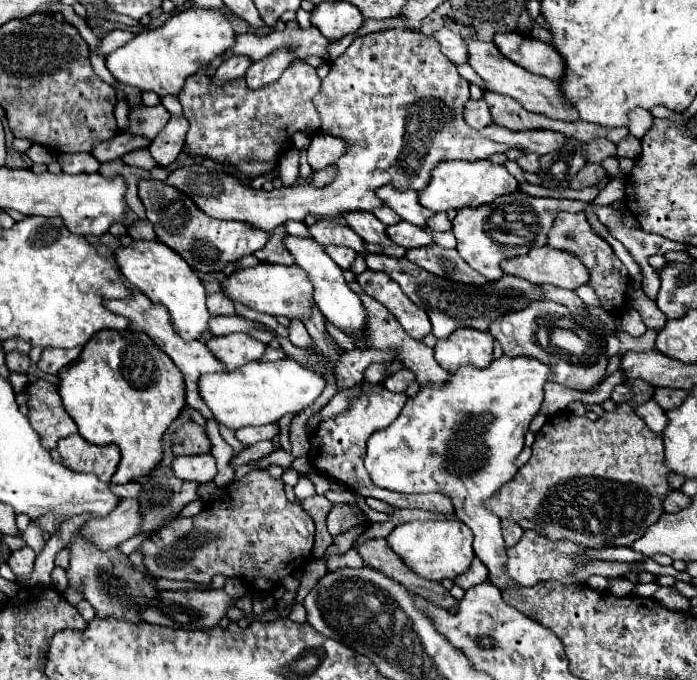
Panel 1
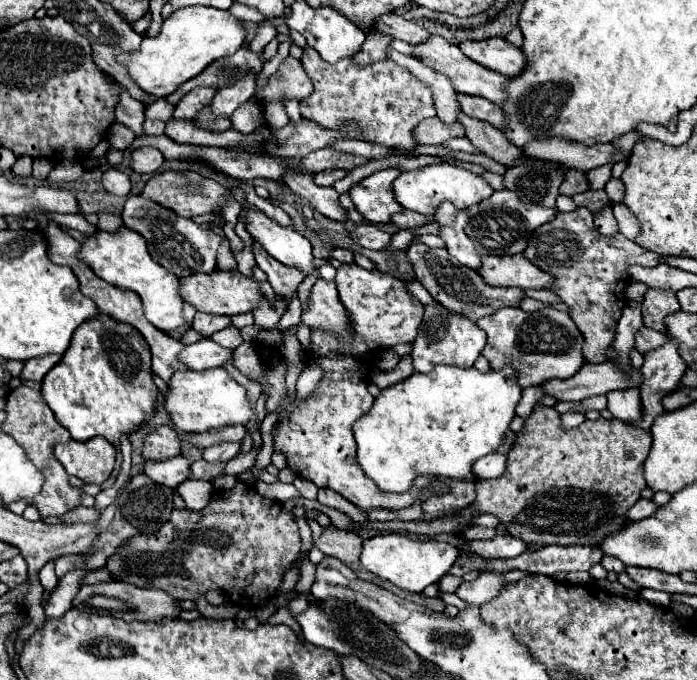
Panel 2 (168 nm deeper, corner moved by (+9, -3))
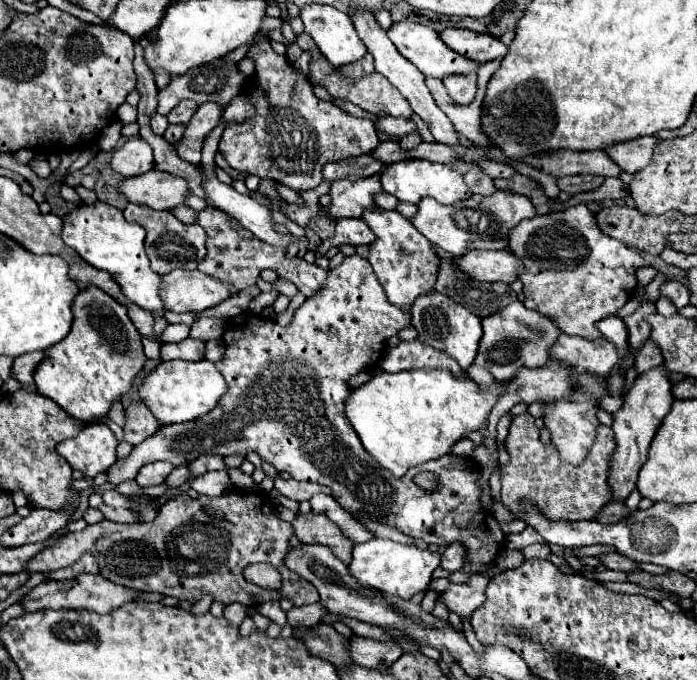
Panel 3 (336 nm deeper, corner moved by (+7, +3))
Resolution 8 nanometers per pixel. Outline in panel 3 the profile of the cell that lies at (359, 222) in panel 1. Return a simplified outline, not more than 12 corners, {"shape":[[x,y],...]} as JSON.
{"shape":[[267,36],[247,52],[255,114],[229,122],[227,164],[293,190],[371,154],[371,120],[313,94]]}

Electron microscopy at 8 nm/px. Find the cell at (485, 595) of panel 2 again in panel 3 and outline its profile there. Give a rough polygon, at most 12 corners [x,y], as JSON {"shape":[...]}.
{"shape":[[451,584],[441,594],[449,612],[467,618],[485,596],[465,584]]}

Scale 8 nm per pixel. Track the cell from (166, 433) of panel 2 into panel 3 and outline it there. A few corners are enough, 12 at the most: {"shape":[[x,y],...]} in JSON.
{"shape":[[143,402],[125,406],[123,440],[139,444],[161,424]]}

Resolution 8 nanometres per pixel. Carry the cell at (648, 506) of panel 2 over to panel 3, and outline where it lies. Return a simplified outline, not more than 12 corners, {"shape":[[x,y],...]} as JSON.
{"shape":[[609,504],[595,516],[601,524],[615,524],[627,514],[625,504]]}

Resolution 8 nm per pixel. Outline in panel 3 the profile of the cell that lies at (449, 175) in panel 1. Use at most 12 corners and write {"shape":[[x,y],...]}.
{"shape":[[427,160],[387,164],[381,186],[417,204],[471,196],[459,172]]}

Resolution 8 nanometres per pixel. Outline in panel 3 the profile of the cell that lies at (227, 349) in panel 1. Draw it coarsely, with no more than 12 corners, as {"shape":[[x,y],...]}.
{"shape":[[205,342],[161,346],[161,360],[201,360]]}

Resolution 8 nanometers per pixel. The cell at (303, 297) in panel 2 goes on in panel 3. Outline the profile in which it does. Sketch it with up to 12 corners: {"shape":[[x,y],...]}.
{"shape":[[341,218],[335,236],[321,243],[316,257],[341,244],[371,244],[373,232],[361,218]]}

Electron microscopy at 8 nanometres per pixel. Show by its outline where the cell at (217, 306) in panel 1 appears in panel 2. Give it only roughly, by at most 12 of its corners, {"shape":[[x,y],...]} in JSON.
{"shape":[[197,312],[191,328],[205,338],[229,328],[227,316]]}

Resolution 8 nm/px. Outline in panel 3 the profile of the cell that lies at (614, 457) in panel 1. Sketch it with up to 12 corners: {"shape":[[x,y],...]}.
{"shape":[[515,416],[501,502],[531,498],[551,520],[593,520],[611,502],[613,430],[577,470]]}

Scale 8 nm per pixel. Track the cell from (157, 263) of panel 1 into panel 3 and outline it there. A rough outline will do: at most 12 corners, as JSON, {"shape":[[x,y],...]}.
{"shape":[[79,204],[61,238],[119,284],[163,312],[145,230],[105,204]]}

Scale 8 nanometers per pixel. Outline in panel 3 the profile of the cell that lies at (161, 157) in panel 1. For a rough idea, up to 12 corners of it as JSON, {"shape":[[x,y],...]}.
{"shape":[[129,138],[111,156],[121,176],[139,176],[155,166],[143,138]]}

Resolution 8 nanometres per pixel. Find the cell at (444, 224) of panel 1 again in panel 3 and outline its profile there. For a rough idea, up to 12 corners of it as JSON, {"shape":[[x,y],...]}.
{"shape":[[379,192],[375,202],[379,208],[395,210],[397,198],[387,192]]}

